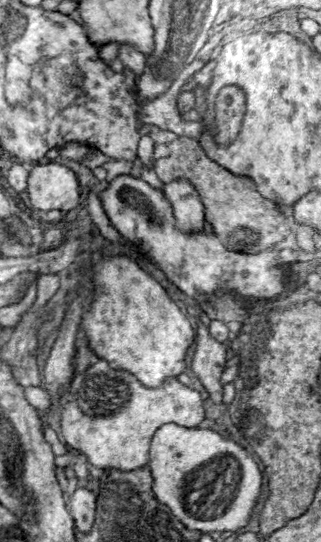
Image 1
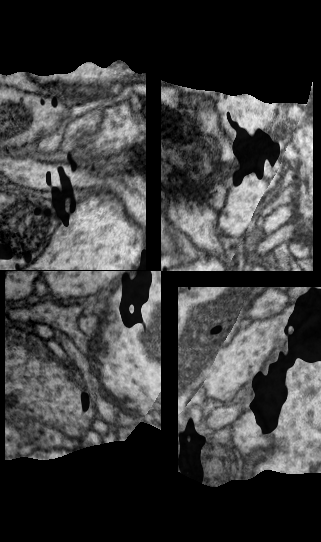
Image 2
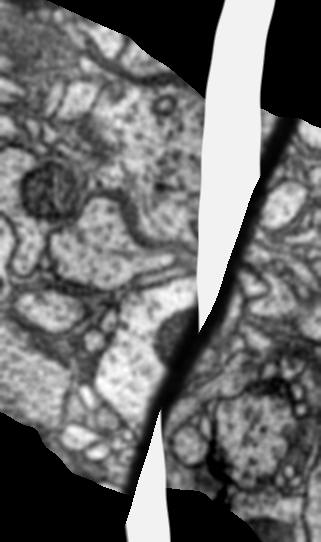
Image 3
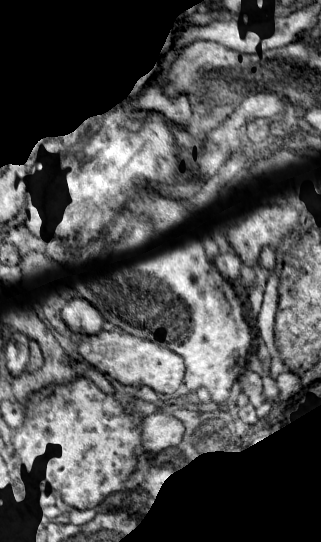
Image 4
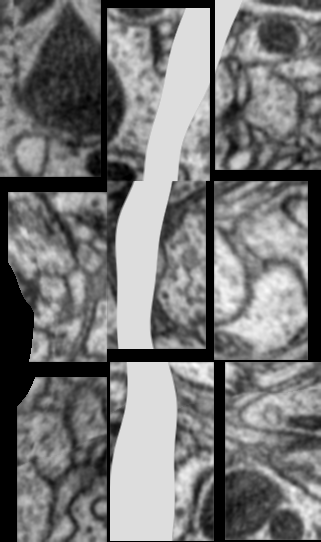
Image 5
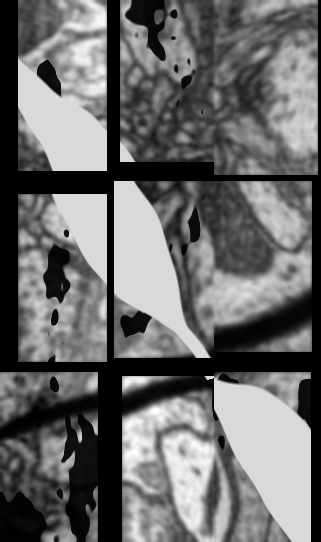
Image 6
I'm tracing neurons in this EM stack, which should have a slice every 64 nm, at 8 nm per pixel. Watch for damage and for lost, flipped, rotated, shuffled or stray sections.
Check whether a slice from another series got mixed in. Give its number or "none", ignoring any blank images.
5

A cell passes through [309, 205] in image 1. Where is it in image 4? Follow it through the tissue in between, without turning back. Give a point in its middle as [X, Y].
[162, 431]

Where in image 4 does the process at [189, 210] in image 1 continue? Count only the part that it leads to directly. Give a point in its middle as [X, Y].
[83, 316]

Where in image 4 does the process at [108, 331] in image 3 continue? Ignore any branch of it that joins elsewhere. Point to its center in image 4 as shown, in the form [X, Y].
[231, 266]

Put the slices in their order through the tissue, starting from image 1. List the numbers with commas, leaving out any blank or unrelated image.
1, 2, 4, 6, 3

